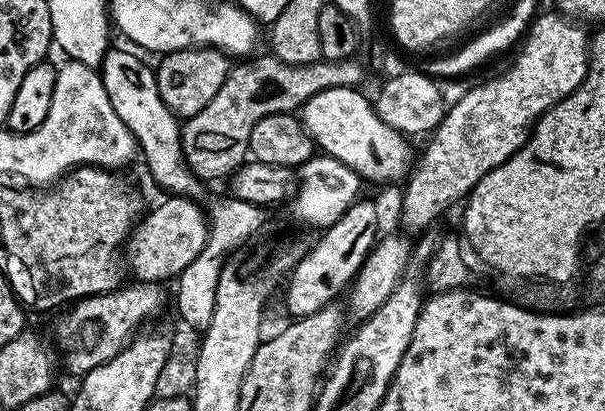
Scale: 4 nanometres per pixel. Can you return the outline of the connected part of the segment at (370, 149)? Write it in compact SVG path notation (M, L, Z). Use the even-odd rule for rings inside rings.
M332 87L328 91L320 91L320 95L312 95L308 103L304 103L300 110L300 120L310 135L310 140L325 156L340 159L352 171L356 171L363 182L370 181L398 181L411 172L412 159L410 161L410 145L403 134L398 133L374 110L371 98L362 94L361 88L349 89L348 87Z

